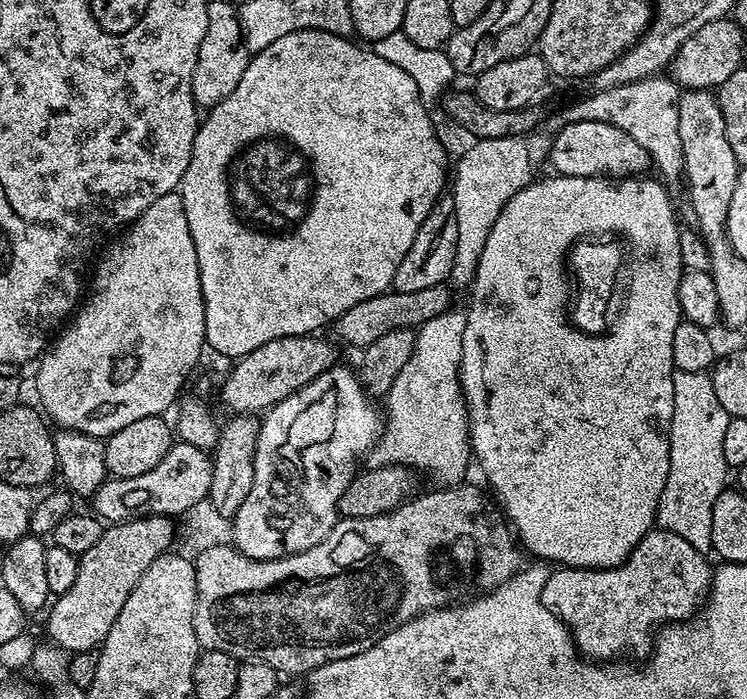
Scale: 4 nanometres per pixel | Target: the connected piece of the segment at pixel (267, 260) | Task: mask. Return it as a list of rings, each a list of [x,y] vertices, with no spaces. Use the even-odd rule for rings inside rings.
[[[307,28],[294,34],[286,34],[286,38],[278,38],[278,42],[266,46],[264,50],[255,53],[249,59],[246,66],[246,74],[242,74],[242,82],[238,82],[238,86],[234,86],[234,90],[225,100],[211,108],[205,115],[208,117],[205,120],[203,117],[202,123],[197,127],[194,146],[190,154],[190,166],[186,166],[186,174],[182,174],[178,191],[182,198],[182,206],[186,210],[186,222],[190,222],[190,238],[194,238],[194,246],[198,254],[198,270],[200,271],[202,294],[204,295],[204,313],[206,314],[204,339],[209,349],[213,348],[214,351],[221,352],[224,356],[232,356],[231,358],[245,356],[254,350],[258,350],[258,346],[262,346],[274,338],[319,333],[323,324],[324,327],[331,325],[332,321],[340,317],[343,312],[350,310],[350,306],[354,306],[366,298],[374,298],[380,295],[381,292],[389,291],[396,279],[398,262],[402,262],[402,258],[406,258],[410,246],[414,246],[414,238],[419,234],[420,227],[432,213],[432,209],[436,207],[442,193],[445,191],[444,152],[446,152],[446,148],[436,136],[436,124],[434,119],[432,120],[431,114],[428,113],[431,112],[429,105],[420,99],[418,86],[414,86],[414,78],[410,78],[410,74],[406,74],[406,70],[394,66],[394,62],[386,62],[386,58],[379,56],[376,51],[368,50],[368,52],[363,52],[359,48],[359,46],[361,47],[359,43],[356,43],[357,45],[351,44],[350,41],[351,39],[336,36],[333,32],[325,32],[319,28]]]

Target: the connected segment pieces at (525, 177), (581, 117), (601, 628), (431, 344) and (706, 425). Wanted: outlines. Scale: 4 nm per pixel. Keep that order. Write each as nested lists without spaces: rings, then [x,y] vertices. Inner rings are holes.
[[[507,136],[490,140],[492,160],[488,160],[488,168],[480,168],[480,192],[450,192],[454,218],[458,222],[458,246],[454,254],[456,264],[452,267],[451,279],[464,285],[471,281],[482,246],[486,246],[486,238],[490,238],[490,230],[494,230],[494,222],[498,214],[502,214],[506,202],[534,180],[532,156],[521,137]]]
[[[655,74],[638,82],[626,82],[622,86],[602,88],[591,93],[585,100],[577,104],[568,104],[557,110],[553,116],[545,115],[542,128],[548,134],[561,132],[566,126],[576,122],[606,122],[610,126],[618,126],[634,142],[638,142],[649,154],[651,163],[660,167],[659,175],[669,189],[685,183],[684,155],[682,154],[682,138],[678,132],[678,112],[682,89],[671,75]]]
[[[653,530],[636,543],[636,549],[616,568],[560,566],[549,571],[546,586],[542,586],[540,600],[572,633],[572,642],[581,657],[593,662],[611,661],[608,659],[618,655],[619,652],[633,652],[636,656],[647,657],[654,629],[665,622],[688,618],[692,611],[692,615],[697,611],[698,605],[705,599],[713,569],[708,568],[704,560],[705,553],[690,546],[690,543],[680,538],[678,534]]]
[[[449,310],[438,314],[438,318],[430,318],[415,329],[416,341],[410,358],[406,358],[402,370],[398,370],[398,378],[394,378],[394,386],[390,386],[386,397],[388,416],[386,412],[382,420],[382,431],[372,445],[370,459],[373,465],[398,464],[411,470],[421,468],[429,472],[440,486],[456,486],[465,479],[468,460],[470,464],[470,429],[464,390],[460,387],[460,363],[462,334],[466,334],[467,321],[463,311]]]
[[[673,371],[674,378],[674,418],[670,426],[668,441],[670,442],[670,468],[729,468],[726,462],[726,454],[722,454],[722,438],[726,435],[726,426],[730,417],[726,410],[722,410],[722,402],[718,402],[718,397],[714,394],[714,382],[708,372],[677,372]]]

